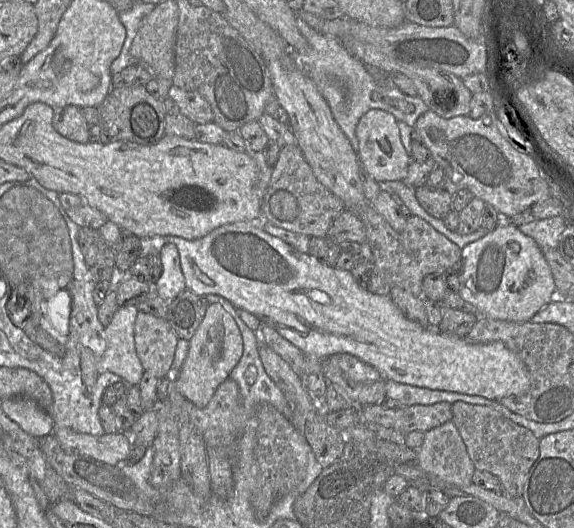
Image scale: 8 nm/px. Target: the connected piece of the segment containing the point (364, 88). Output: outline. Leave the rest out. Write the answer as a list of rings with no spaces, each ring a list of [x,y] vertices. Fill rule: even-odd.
[[[297,17],[297,27],[308,41],[310,50],[308,53],[303,54],[294,52],[295,63],[317,86],[332,110],[334,120],[349,140],[354,152],[356,154],[358,152],[358,139],[355,134],[357,123],[363,114],[370,109],[376,108],[389,112],[395,117],[401,142],[407,154],[411,157],[411,133],[419,116],[429,110],[428,106],[419,96],[411,96],[400,91],[386,74],[382,84],[377,82],[367,71],[364,63],[351,55],[338,39],[315,31],[299,17]],[[388,100],[406,101],[414,106],[414,110],[411,113],[405,113],[390,105]]]

